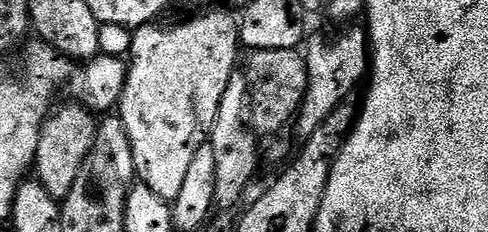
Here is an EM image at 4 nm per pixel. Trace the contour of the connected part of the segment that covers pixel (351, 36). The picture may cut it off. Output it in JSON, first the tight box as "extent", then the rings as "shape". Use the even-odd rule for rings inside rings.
{"extent":[294,25,370,137],"shape":[[[352,25],[343,28],[334,40],[328,41],[324,36],[316,33],[307,38],[305,54],[308,59],[308,88],[304,94],[304,100],[300,106],[300,114],[294,120],[294,128],[300,137],[307,137],[326,121],[334,109],[338,109],[341,103],[349,98],[348,95],[356,86],[365,82],[370,71],[370,44],[367,32],[364,29]]]}

